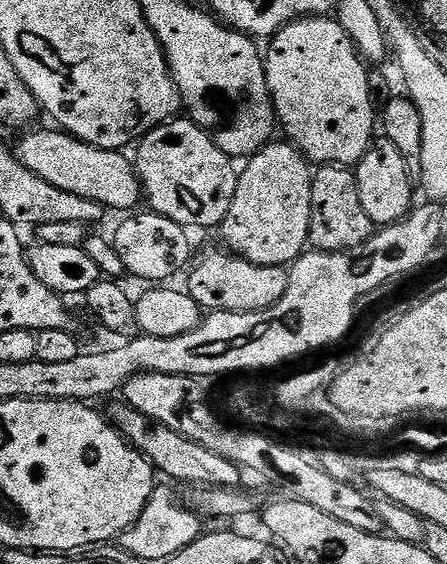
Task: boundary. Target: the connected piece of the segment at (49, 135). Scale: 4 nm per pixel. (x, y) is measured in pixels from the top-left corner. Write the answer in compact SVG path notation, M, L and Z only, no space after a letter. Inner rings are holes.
M58 128L50 129L32 129L27 132L32 134L27 134L20 140L17 157L22 166L29 168L29 172L41 176L41 180L53 184L53 188L61 188L61 192L93 200L108 211L131 212L138 207L135 205L138 204L139 198L141 202L141 183L132 159L126 158L128 156L126 153L102 150L80 142L72 134Z

